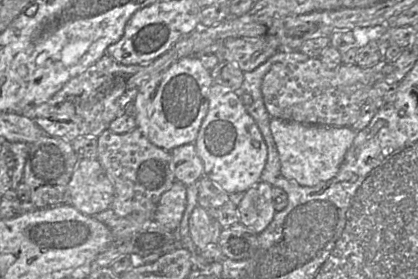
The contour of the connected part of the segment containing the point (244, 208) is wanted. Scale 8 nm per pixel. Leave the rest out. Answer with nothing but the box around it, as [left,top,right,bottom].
[238,182,274,233]

